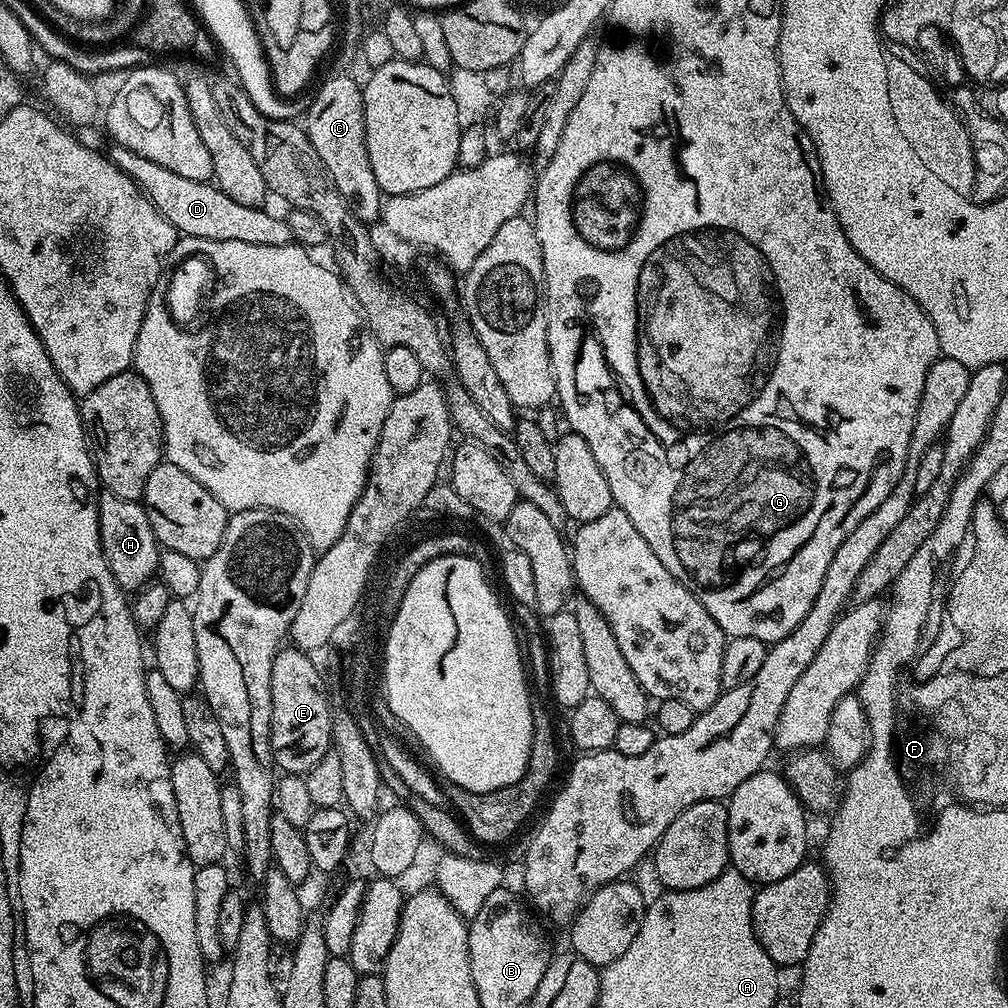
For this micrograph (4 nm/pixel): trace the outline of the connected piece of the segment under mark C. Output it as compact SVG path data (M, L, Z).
M351 75L348 76L332 76L320 89L316 92L316 97L311 97L310 103L308 105L308 111L306 113L306 131L311 142L316 150L318 150L318 155L322 158L322 162L325 163L326 170L329 171L330 178L334 180L334 185L338 186L339 193L343 194L345 199L348 200L351 205L351 214L356 216L357 219L365 226L372 226L372 223L379 221L382 216L382 193L380 187L378 186L378 178L374 178L374 169L370 167L370 154L366 150L366 130L364 129L364 94L361 85L356 82Z

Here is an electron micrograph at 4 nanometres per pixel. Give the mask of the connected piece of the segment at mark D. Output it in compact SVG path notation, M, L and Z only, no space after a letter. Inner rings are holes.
M116 146L113 149L110 159L114 166L118 166L118 170L126 173L144 191L162 218L173 224L181 237L250 242L258 246L286 246L293 243L290 226L283 215L275 216L267 212L264 206L242 206L242 202L234 202L234 198L217 188L215 183L182 178L182 174L174 174L174 170L166 170L166 166L158 166L158 162L150 162L150 158L142 158L142 154L134 154L134 150L129 148Z

